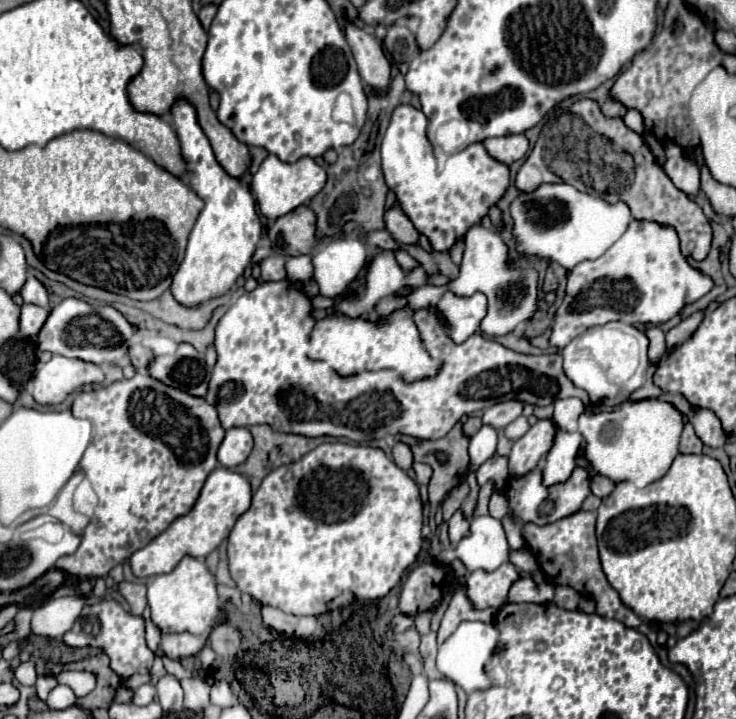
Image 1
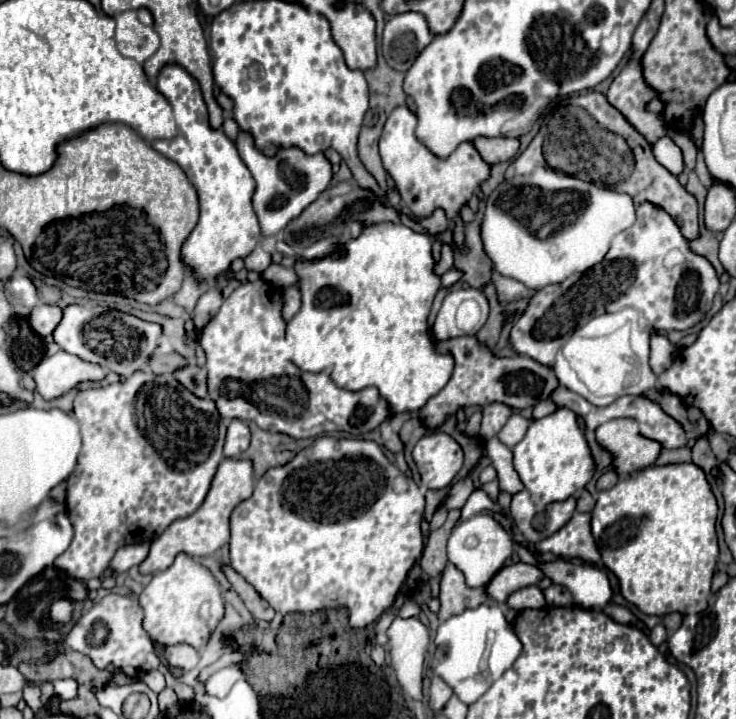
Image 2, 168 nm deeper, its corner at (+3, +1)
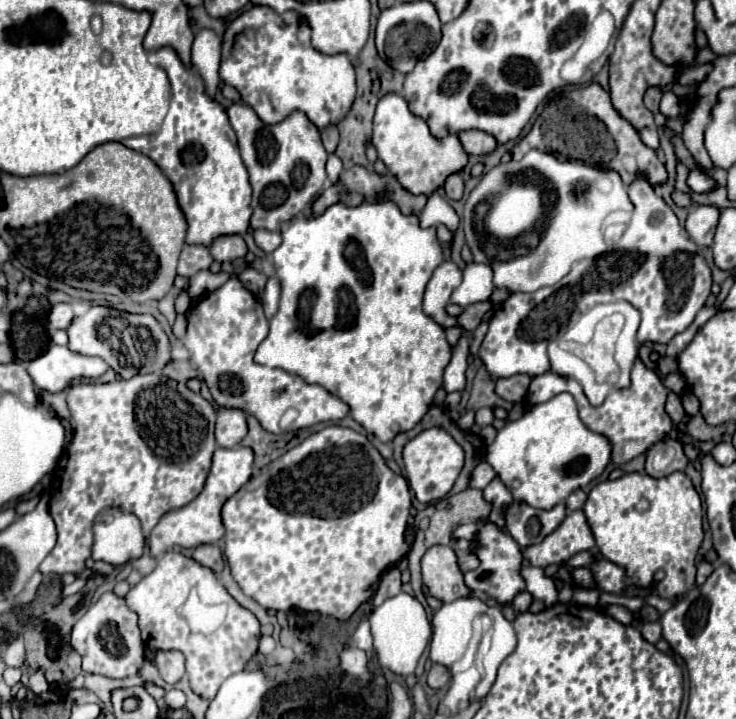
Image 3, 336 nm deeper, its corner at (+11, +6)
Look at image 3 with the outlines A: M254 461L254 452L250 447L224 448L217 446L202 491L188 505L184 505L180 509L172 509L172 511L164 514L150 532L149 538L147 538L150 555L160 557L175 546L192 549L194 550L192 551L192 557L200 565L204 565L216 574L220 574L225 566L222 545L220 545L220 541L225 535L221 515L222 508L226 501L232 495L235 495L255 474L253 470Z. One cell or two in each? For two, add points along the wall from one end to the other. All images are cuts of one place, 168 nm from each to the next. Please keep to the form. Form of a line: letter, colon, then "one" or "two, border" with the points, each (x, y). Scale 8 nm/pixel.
A: two, border (219, 543), (202, 543), (198, 544), (194, 549)

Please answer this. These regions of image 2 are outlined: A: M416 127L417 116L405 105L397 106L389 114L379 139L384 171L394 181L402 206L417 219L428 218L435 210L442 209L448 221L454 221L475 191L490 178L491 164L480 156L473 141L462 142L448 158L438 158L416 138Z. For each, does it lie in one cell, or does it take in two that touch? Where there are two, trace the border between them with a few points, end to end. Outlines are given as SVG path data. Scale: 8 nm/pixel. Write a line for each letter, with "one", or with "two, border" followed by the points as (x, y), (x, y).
A: one

